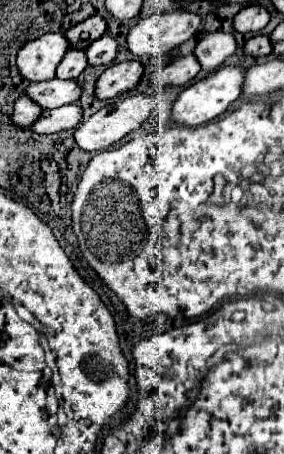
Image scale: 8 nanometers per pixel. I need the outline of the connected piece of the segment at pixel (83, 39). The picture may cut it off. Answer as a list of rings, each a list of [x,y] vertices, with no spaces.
[[[89,16],[87,20],[75,24],[65,32],[67,40],[75,48],[87,48],[93,40],[101,38],[107,32],[107,22],[101,16]]]

